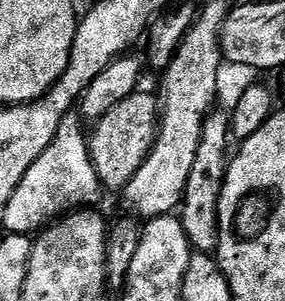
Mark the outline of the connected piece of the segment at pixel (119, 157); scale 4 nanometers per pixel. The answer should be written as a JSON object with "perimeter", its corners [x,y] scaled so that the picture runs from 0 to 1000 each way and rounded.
{"perimeter":[[[484,302],[404,342],[361,395],[347,395],[323,419],[309,445],[312,512],[326,532],[326,555],[340,571],[340,591],[354,601],[372,631],[435,631],[439,618],[488,568],[516,528],[516,515],[551,472],[551,419],[558,412],[558,336],[505,302]]]}

